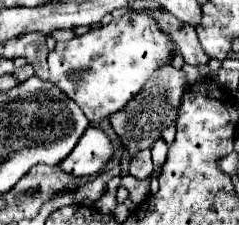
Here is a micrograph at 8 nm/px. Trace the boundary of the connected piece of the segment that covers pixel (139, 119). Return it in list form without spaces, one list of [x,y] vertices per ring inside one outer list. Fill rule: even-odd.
[[[172,63],[162,65],[162,69],[158,69],[150,81],[142,87],[142,91],[126,105],[126,109],[120,109],[118,113],[112,113],[112,117],[108,119],[112,129],[116,131],[116,135],[120,137],[120,141],[124,143],[126,155],[132,157],[144,149],[152,149],[152,143],[156,139],[160,139],[162,131],[170,125],[176,123],[178,117],[178,107],[180,107],[180,99],[184,95],[186,89],[186,75],[182,69],[174,69]]]

